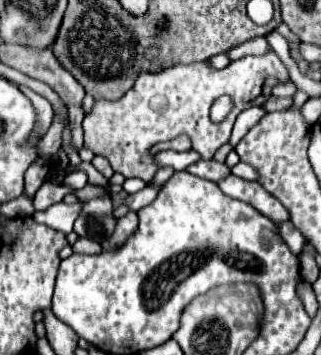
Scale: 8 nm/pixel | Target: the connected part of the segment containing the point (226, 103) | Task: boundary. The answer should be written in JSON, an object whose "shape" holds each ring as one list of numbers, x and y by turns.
{"shape":[[222,96,220,100,216,100,216,102,214,102,214,106,212,106,212,110,210,110,212,120,214,120,214,122,224,120,224,118,226,118,226,114,230,112,230,108,232,108,232,100,230,100,228,96]]}

